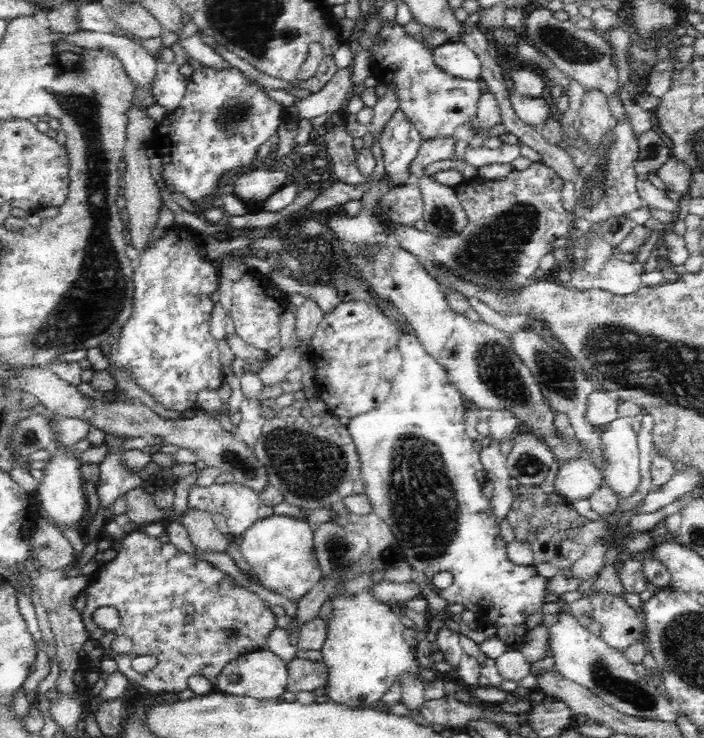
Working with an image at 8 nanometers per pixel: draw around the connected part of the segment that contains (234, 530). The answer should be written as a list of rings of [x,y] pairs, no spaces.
[[[218,481],[208,488],[194,483],[190,486],[187,500],[192,511],[222,515],[232,536],[242,536],[260,519],[262,503],[259,494],[240,483],[221,484]]]

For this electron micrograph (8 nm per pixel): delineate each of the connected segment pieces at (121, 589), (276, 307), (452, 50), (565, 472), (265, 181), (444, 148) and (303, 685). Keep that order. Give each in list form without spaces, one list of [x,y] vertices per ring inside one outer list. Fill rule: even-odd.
[[[137,529],[121,539],[120,550],[110,561],[102,563],[90,577],[85,589],[86,604],[82,609],[84,625],[90,633],[90,639],[102,643],[105,658],[117,662],[132,683],[146,688],[151,694],[162,691],[182,691],[187,688],[187,678],[202,673],[206,677],[217,676],[223,666],[240,654],[264,649],[263,642],[268,633],[276,626],[276,615],[265,601],[248,588],[239,585],[224,571],[204,560],[190,558],[178,550],[171,542],[163,544],[158,538],[148,536],[145,531]],[[102,606],[113,606],[120,611],[120,626],[114,630],[102,630],[94,622],[94,612]],[[116,636],[128,636],[133,642],[128,654],[114,652],[112,640]],[[139,656],[155,656],[158,663],[148,672],[136,672],[132,661]]]
[[[253,271],[245,273],[240,280],[232,285],[231,315],[234,320],[235,332],[238,336],[263,351],[278,349],[280,344],[280,316],[286,312],[289,304],[289,295],[280,290],[266,274]]]
[[[448,42],[434,49],[431,56],[434,64],[448,76],[461,80],[480,78],[480,59],[462,42]]]
[[[578,458],[557,470],[554,490],[560,501],[566,505],[589,500],[602,486],[603,476],[596,465]]]
[[[254,169],[238,177],[232,194],[246,204],[247,212],[258,212],[265,198],[286,185],[287,175],[283,170]]]
[[[452,133],[450,136],[432,137],[422,139],[422,144],[416,154],[416,158],[410,164],[410,177],[415,181],[416,178],[424,176],[424,168],[432,162],[440,162],[440,160],[456,160],[456,142],[458,138]]]
[[[295,656],[287,665],[286,691],[310,692],[326,685],[328,666],[324,662],[312,662]]]

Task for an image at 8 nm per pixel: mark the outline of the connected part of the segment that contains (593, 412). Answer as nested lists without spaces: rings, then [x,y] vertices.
[[[599,387],[594,392],[590,392],[586,402],[586,421],[595,428],[603,429],[606,424],[617,420],[618,398],[618,393],[604,391]]]

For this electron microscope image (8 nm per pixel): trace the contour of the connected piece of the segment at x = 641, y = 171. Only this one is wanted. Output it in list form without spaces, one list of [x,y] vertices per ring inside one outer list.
[[[649,129],[638,138],[638,162],[635,166],[637,177],[646,178],[660,171],[662,164],[672,157],[674,143],[671,138]]]

